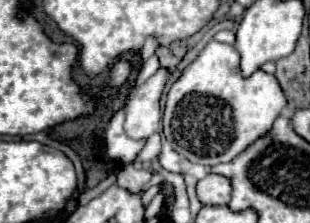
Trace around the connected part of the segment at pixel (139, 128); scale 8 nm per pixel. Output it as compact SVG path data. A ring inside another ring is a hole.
M158 70L146 84L136 88L126 104L124 130L132 140L146 140L160 130L160 96L168 82L168 72Z

